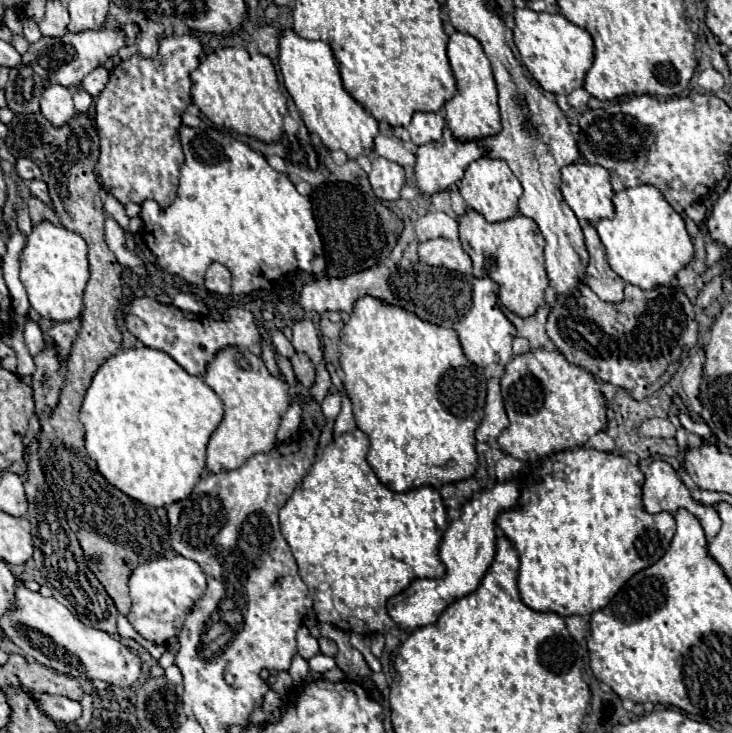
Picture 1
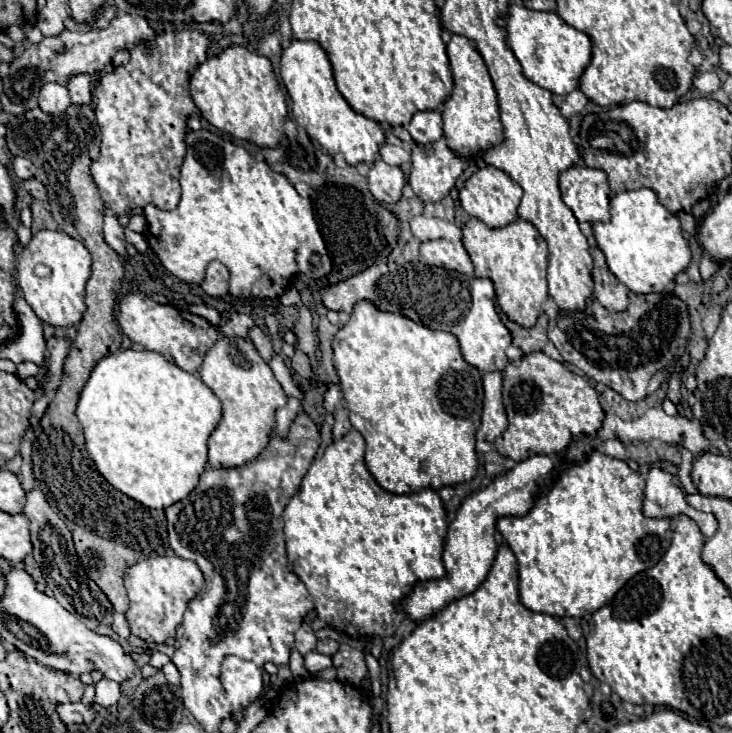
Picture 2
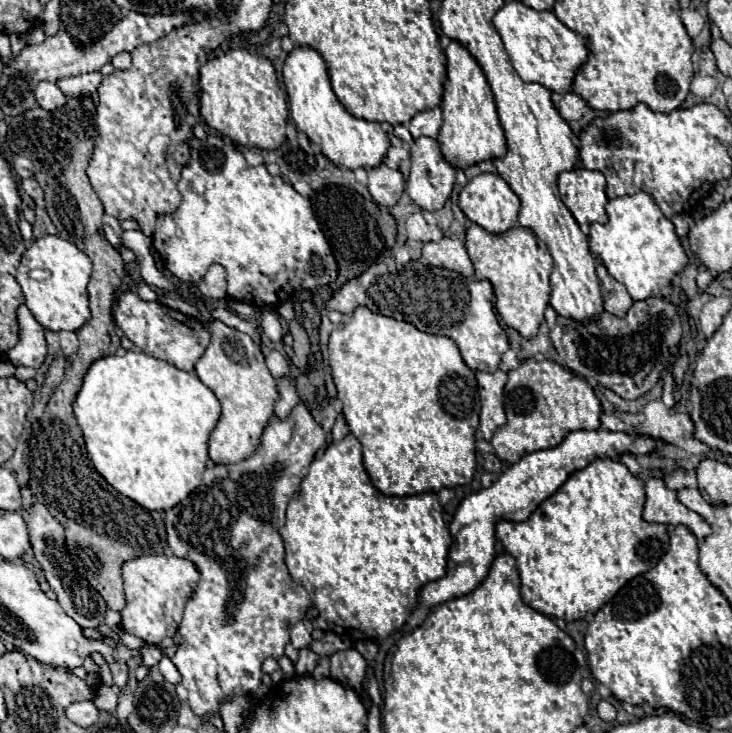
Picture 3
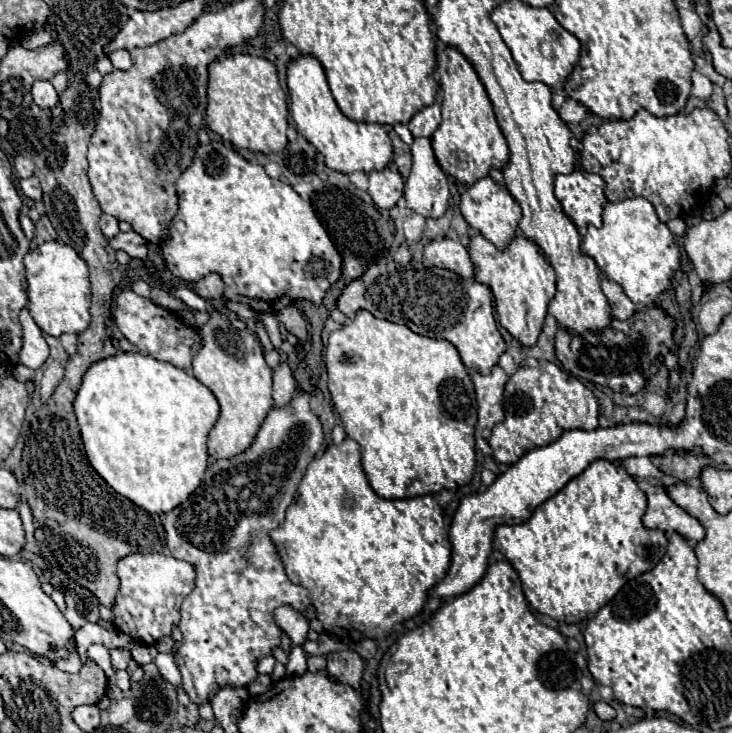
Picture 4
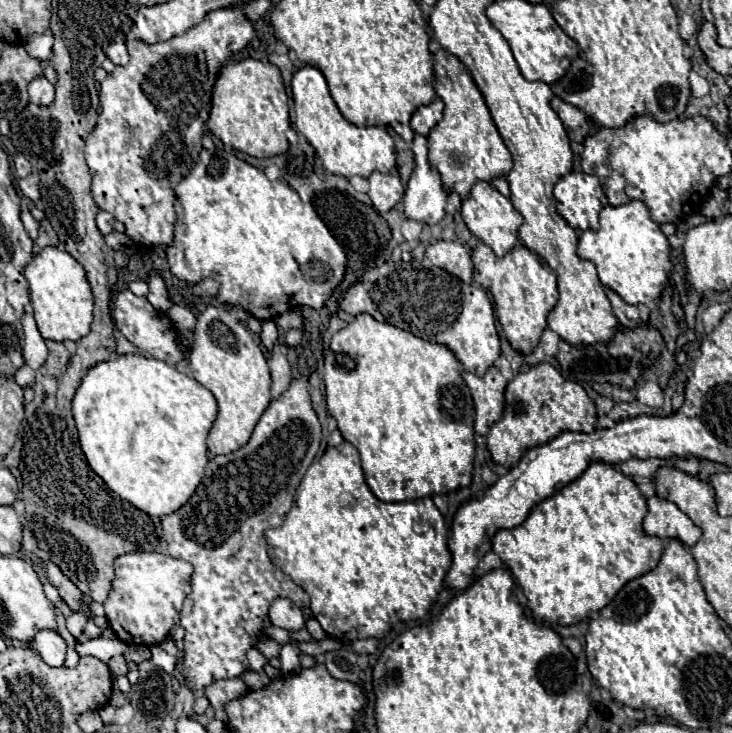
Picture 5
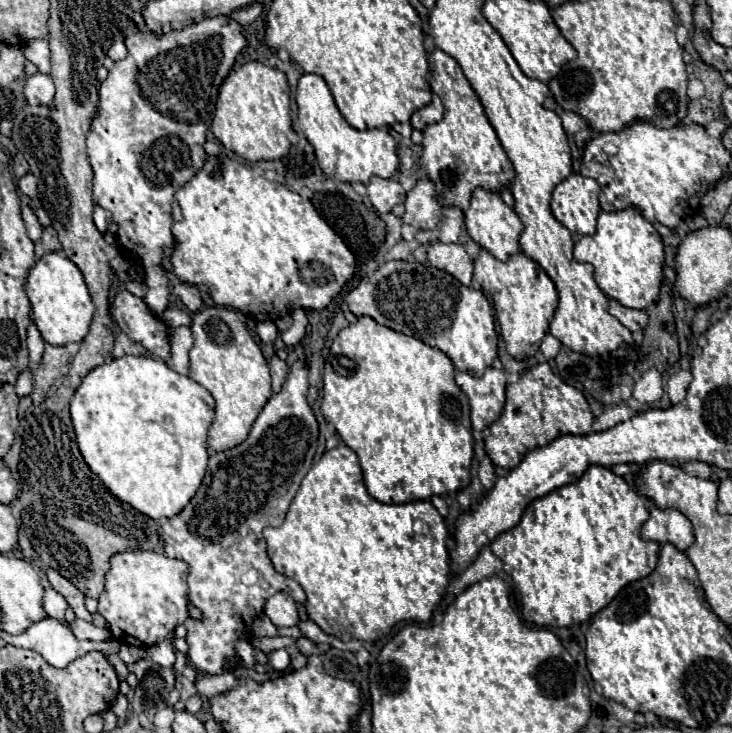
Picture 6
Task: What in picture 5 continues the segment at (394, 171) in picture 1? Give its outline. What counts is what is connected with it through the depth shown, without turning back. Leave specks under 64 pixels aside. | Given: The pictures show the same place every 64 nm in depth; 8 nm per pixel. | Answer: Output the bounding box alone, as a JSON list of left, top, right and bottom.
[368,172,404,214]

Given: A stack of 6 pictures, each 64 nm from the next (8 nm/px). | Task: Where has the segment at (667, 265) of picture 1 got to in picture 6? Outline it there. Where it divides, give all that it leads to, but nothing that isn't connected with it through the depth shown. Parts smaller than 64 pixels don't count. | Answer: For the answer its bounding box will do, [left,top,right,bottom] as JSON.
[574,208,664,310]

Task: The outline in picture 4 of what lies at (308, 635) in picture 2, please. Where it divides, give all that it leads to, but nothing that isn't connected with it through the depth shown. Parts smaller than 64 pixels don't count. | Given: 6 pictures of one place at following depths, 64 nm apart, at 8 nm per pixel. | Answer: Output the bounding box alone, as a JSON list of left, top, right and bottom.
[274,604,308,646]

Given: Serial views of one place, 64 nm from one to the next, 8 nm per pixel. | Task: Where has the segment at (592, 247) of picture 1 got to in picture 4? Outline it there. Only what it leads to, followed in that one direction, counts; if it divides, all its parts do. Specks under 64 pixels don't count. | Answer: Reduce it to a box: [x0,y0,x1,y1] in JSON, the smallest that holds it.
[600,276,636,320]

